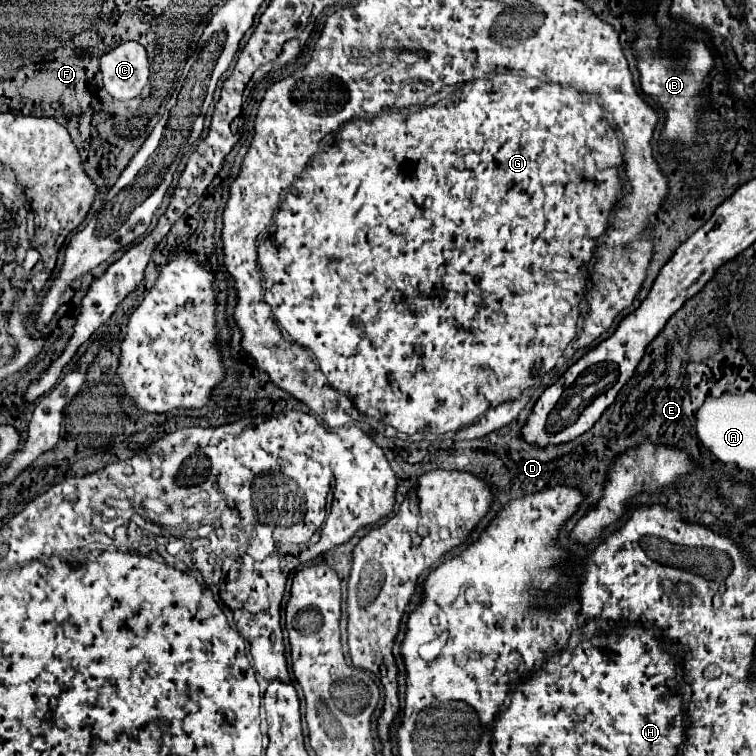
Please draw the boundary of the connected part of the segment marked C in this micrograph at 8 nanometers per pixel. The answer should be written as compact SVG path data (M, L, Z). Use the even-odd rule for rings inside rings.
M127 41L101 57L105 89L121 101L137 97L149 83L147 51L137 41Z

